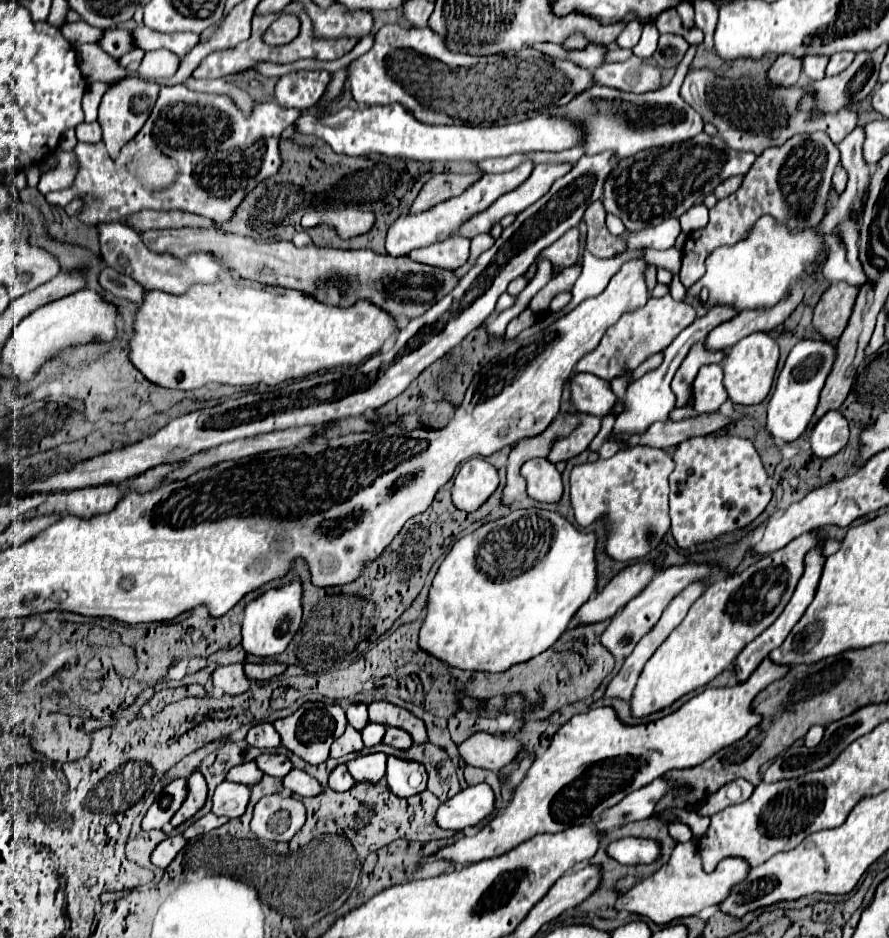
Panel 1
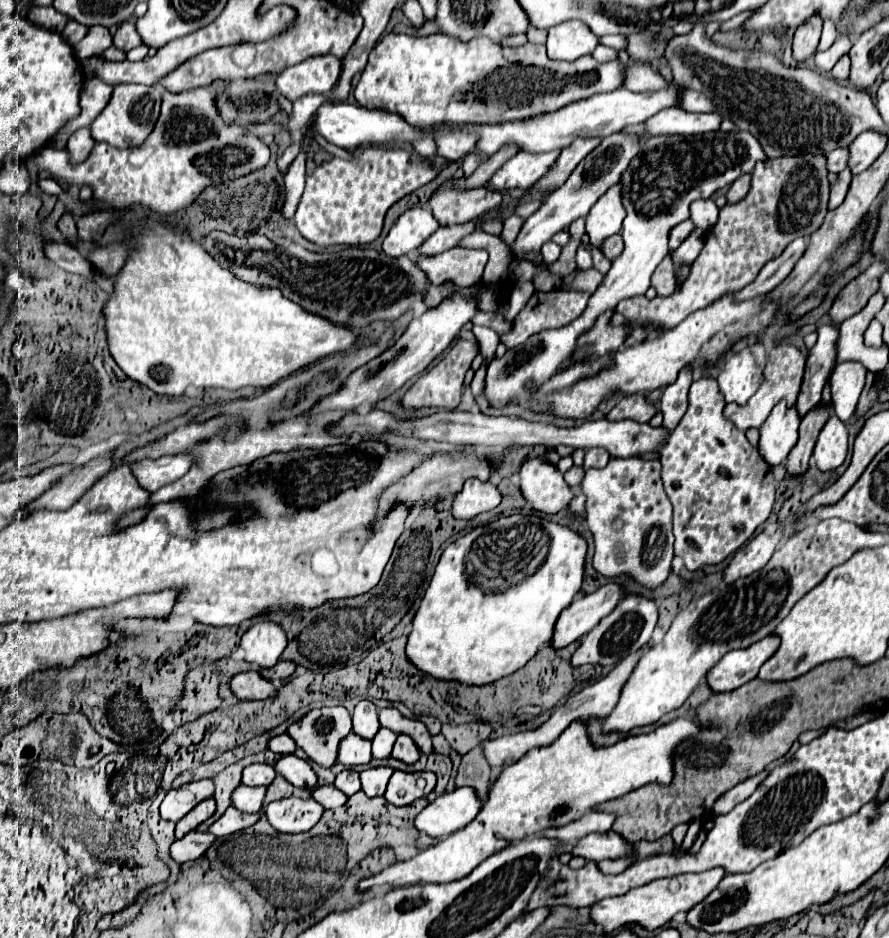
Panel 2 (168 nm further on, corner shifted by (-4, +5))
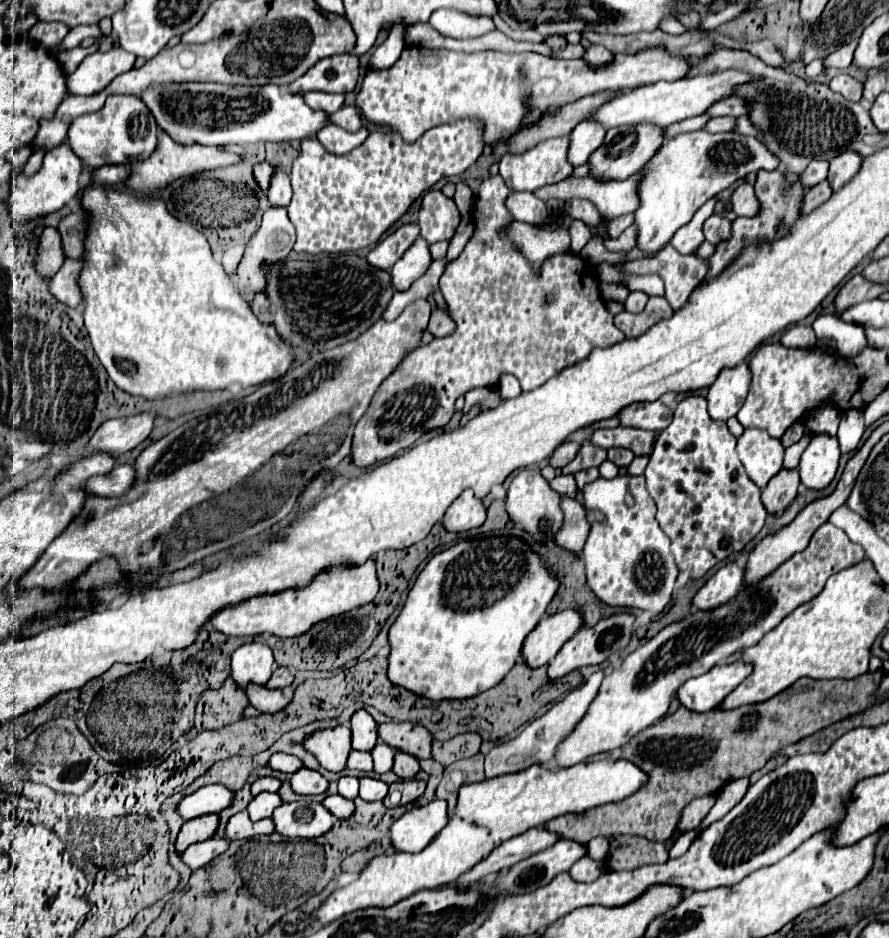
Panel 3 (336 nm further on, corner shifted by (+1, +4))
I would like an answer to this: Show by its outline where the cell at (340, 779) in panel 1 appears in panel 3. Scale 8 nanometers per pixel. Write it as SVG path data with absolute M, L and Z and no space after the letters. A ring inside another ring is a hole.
M341 777L339 779L339 795L345 799L355 799L359 791L359 781L355 777Z

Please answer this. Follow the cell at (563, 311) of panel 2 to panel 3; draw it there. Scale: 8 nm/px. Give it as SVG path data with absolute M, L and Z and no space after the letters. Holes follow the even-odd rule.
M499 175L485 179L475 193L473 205L473 237L467 241L463 253L445 267L439 279L439 289L445 297L449 317L455 321L455 333L433 339L427 347L419 347L407 355L401 365L381 383L369 409L359 419L353 441L351 459L357 467L369 467L383 459L395 457L401 449L409 449L417 439L433 429L441 429L449 423L455 411L455 401L471 389L499 385L501 375L511 373L519 379L523 391L541 387L547 379L555 377L565 367L583 361L595 347L611 347L625 339L625 335L613 325L613 315L601 301L599 283L593 277L591 265L585 263L577 253L559 253L543 261L539 271L521 255L511 237L505 233L507 225L513 223L505 199L511 195Z

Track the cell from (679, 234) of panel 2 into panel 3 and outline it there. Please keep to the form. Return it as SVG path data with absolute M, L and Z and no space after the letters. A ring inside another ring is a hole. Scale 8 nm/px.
M711 197L711 201L707 201L705 205L699 207L699 211L693 215L693 219L683 225L671 239L671 245L683 253L683 255L693 255L699 245L703 243L703 223L707 217L713 215L715 211L715 203L717 203L717 197Z

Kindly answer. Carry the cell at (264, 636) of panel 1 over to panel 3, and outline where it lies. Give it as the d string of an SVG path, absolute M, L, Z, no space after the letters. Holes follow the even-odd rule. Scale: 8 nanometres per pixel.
M263 643L239 647L231 657L231 679L245 689L249 683L265 685L273 673L273 653Z

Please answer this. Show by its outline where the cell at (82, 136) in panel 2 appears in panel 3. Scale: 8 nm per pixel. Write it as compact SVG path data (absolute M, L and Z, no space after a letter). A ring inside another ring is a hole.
M67 143L51 149L45 153L45 159L39 167L39 171L31 177L25 177L23 171L19 171L15 175L15 179L11 179L11 191L5 199L5 205L9 209L9 215L13 219L17 219L19 223L27 223L31 219L37 217L45 217L49 213L59 211L61 207L65 207L77 193L79 193L79 175L83 171L83 163L81 159L69 149Z

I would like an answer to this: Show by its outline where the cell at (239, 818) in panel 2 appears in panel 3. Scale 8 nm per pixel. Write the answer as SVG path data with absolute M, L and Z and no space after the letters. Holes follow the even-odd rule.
M241 811L229 819L225 831L229 839L253 839L257 835L271 835L275 831L275 825L271 819L251 821L249 813Z

